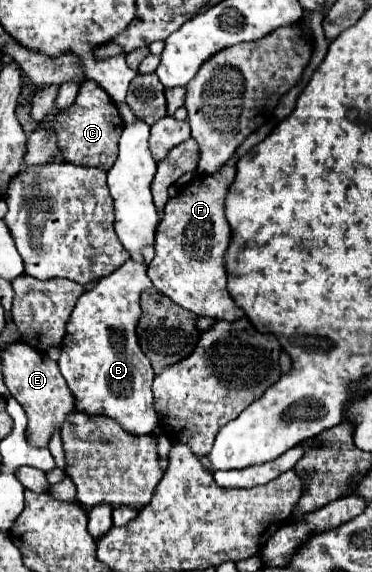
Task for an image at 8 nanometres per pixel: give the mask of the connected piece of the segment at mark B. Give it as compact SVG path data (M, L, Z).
M125 261L79 297L61 341L59 369L71 393L91 395L91 415L111 417L131 435L151 435L157 427L151 393L155 373L137 341L139 295L149 287L153 283L147 275L147 263Z

